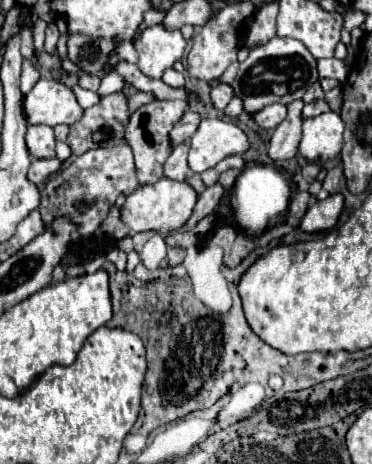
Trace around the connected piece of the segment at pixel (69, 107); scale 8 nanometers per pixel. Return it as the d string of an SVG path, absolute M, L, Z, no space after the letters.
M40 79L24 97L24 113L30 125L72 125L82 115L70 87L54 79Z

